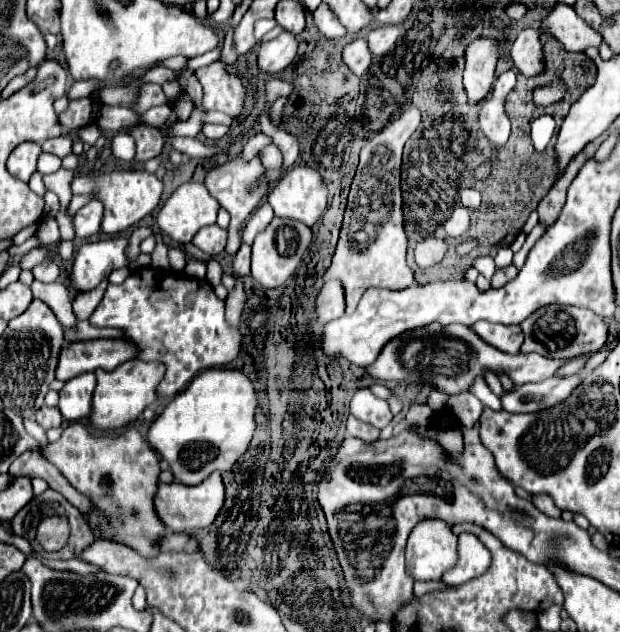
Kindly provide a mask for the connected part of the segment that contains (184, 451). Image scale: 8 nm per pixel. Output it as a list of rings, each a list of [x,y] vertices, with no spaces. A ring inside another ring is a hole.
[[[209,368],[179,392],[149,428],[149,444],[169,462],[177,482],[199,484],[211,472],[231,470],[249,450],[257,422],[257,392],[251,378],[237,368]]]

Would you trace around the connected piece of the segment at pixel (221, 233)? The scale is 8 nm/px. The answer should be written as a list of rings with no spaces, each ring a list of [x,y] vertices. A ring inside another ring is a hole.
[[[217,224],[213,226],[205,226],[199,230],[199,234],[191,240],[191,244],[195,244],[199,250],[203,250],[209,256],[217,256],[225,250],[227,244],[227,230],[219,228]]]

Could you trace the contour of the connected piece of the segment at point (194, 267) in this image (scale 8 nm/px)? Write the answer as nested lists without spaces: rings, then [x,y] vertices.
[[[190,260],[185,269],[185,273],[195,279],[203,280],[205,279],[207,266],[204,262],[197,261],[197,260]]]

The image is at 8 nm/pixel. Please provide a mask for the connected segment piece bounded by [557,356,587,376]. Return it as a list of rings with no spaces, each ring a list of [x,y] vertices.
[[[577,356],[577,358],[571,358],[557,374],[561,376],[561,374],[577,374],[583,366],[587,364],[587,356]]]

